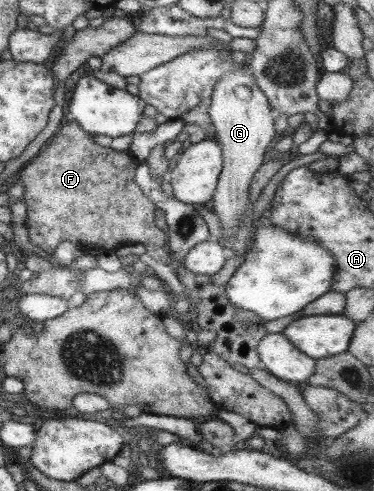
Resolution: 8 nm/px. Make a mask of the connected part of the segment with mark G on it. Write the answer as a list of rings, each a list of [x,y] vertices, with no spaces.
[[[244,67],[220,76],[213,85],[208,102],[213,139],[222,150],[222,171],[208,208],[218,217],[220,238],[231,238],[239,230],[239,218],[249,204],[247,189],[253,173],[260,168],[265,147],[274,135],[274,120],[268,100]]]

